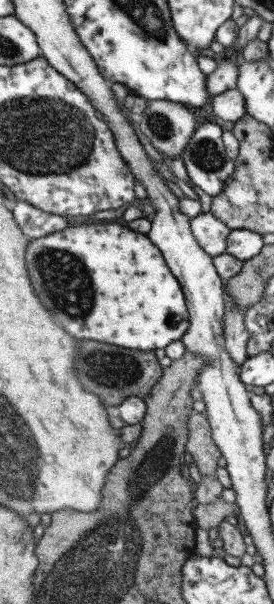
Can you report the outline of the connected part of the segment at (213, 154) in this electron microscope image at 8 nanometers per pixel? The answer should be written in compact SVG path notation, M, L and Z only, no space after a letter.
M204 121L197 124L191 138L180 152L185 172L195 186L198 186L209 196L213 197L222 191L224 183L234 171L234 161L225 155L223 143L221 143L221 132L225 125L220 122Z

